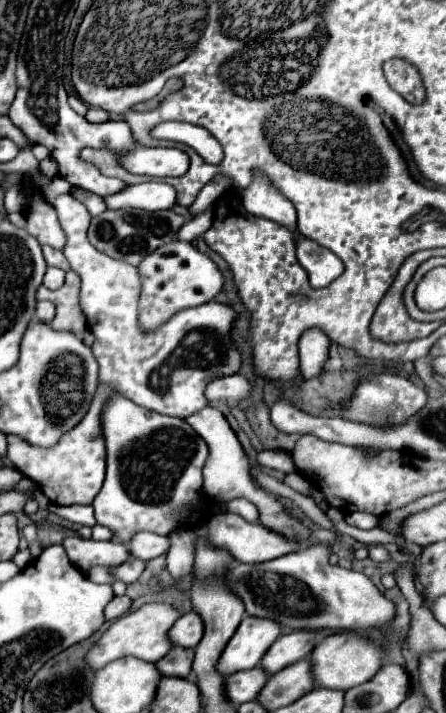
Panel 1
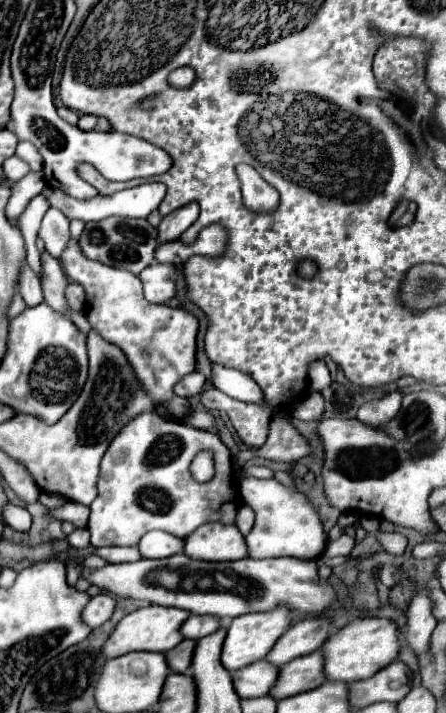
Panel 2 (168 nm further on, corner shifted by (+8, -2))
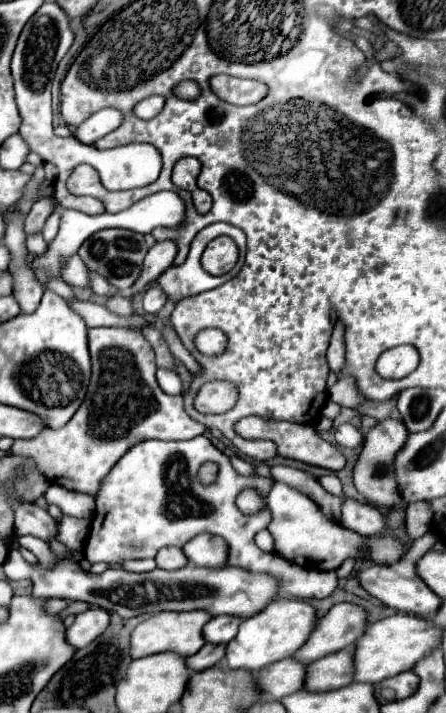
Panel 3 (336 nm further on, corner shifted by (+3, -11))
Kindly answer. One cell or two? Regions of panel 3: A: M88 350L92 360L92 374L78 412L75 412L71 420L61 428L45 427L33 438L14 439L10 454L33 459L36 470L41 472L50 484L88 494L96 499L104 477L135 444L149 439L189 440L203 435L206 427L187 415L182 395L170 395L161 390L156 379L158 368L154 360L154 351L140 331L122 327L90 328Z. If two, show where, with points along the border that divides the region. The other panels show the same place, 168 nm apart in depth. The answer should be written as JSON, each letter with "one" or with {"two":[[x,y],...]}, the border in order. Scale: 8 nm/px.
{"A":"one"}

